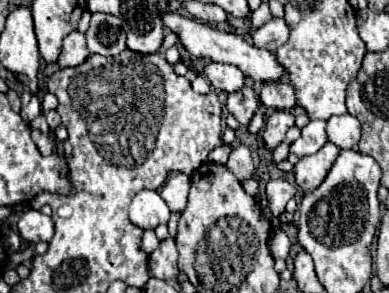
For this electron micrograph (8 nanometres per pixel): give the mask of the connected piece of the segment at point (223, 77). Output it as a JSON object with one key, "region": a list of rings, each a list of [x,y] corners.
{"region":[[[208,62],[204,66],[204,76],[210,80],[210,84],[216,90],[224,90],[224,92],[234,92],[240,90],[244,84],[244,74],[232,66],[232,64],[218,64],[218,62]]]}

